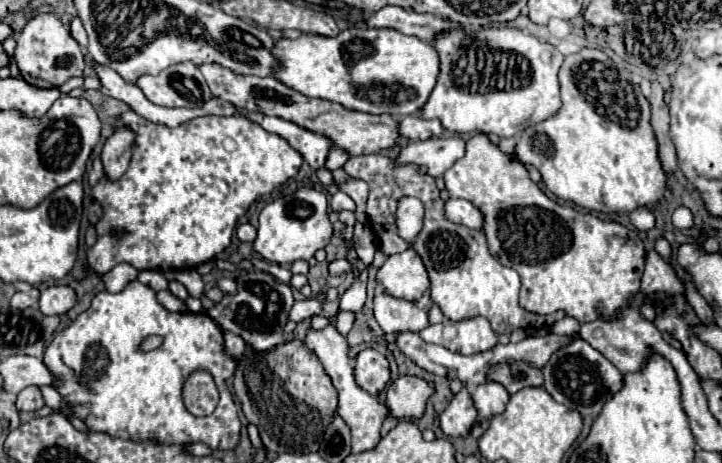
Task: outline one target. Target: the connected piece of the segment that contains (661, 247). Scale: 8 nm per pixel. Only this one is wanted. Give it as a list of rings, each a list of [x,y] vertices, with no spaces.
[[[659,236],[659,238],[655,238],[655,252],[663,258],[663,260],[671,260],[671,244],[663,238],[663,236]]]

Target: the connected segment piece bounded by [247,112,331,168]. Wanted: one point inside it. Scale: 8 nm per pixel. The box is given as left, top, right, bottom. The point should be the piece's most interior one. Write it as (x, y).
(314, 148)

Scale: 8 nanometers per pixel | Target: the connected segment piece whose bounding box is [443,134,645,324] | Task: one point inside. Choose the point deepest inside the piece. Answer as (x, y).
(573, 261)

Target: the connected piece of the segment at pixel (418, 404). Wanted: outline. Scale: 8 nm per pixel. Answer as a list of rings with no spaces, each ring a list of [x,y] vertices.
[[[399,376],[389,382],[385,390],[385,408],[391,418],[421,418],[425,414],[425,402],[433,394],[433,388],[417,376]]]

